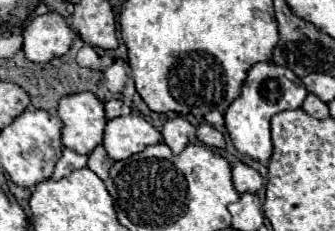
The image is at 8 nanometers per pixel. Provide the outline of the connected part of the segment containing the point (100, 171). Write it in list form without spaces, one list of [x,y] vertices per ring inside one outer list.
[[[96,146],[94,152],[88,156],[88,168],[98,174],[102,180],[108,178],[108,170],[112,168],[112,160],[108,158],[104,146]]]

